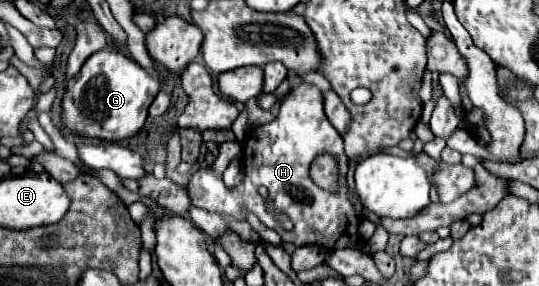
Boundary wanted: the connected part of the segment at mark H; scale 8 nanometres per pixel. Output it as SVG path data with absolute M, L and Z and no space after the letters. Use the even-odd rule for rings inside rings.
M300 84L294 90L290 90L280 106L278 116L264 124L256 126L248 132L248 138L244 142L244 178L236 188L226 190L226 184L220 174L214 172L212 166L202 168L196 172L190 180L190 198L192 204L214 212L222 216L230 216L234 220L244 222L246 212L254 214L264 226L276 230L284 242L294 244L296 248L300 246L322 246L328 250L344 250L344 248L354 248L362 236L360 236L360 218L350 202L348 188L342 188L338 194L326 192L318 188L310 176L310 164L312 160L320 154L328 152L338 158L340 170L348 168L348 156L344 156L344 146L342 146L342 136L332 128L328 122L324 108L322 108L322 92L316 86L310 84ZM260 190L268 192L268 198L260 194ZM266 202L274 204L274 210L286 214L294 230L286 232L276 216L266 208Z

